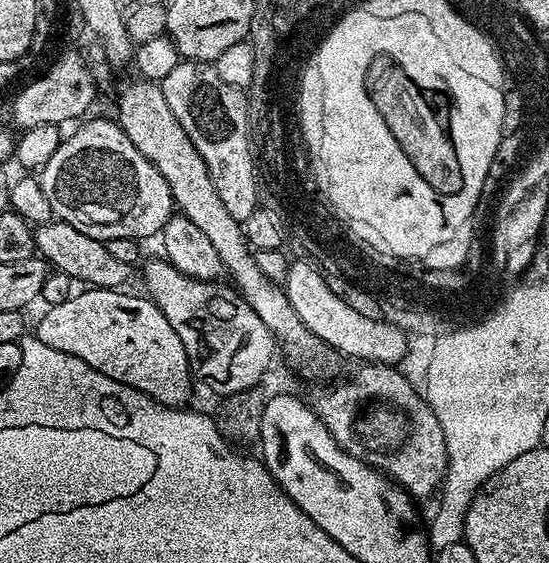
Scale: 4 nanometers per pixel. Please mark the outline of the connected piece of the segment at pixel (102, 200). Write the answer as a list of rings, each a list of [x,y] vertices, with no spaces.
[[[89,119],[78,125],[83,127],[76,128],[74,135],[67,134],[63,138],[56,153],[52,153],[52,157],[40,169],[40,182],[44,197],[48,197],[53,218],[103,241],[116,237],[139,241],[150,239],[153,235],[155,238],[176,211],[168,181],[164,181],[160,169],[156,169],[156,165],[152,165],[152,161],[148,161],[148,157],[144,157],[144,153],[140,153],[132,141],[128,141],[121,127],[111,120],[110,124],[106,119]]]

